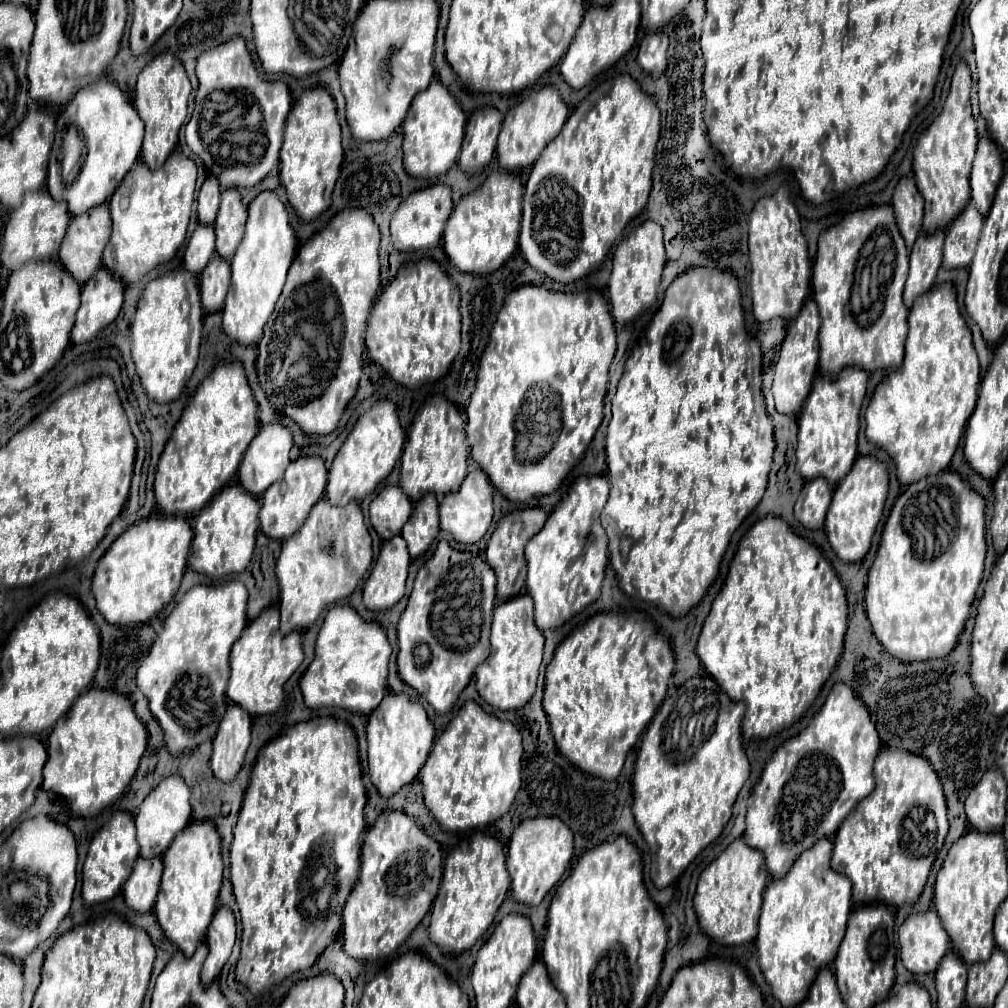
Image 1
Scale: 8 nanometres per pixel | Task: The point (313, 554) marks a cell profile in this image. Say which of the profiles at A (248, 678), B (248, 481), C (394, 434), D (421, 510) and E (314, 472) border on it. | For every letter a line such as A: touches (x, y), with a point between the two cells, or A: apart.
A: touches (279, 622)
B: apart
C: touches (340, 505)
D: apart
E: touches (305, 519)

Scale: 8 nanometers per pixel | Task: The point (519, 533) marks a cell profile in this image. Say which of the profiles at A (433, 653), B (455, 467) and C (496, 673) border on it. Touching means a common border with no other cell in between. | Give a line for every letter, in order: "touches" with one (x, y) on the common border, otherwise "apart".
A: touches (495, 577)
B: apart
C: touches (510, 597)

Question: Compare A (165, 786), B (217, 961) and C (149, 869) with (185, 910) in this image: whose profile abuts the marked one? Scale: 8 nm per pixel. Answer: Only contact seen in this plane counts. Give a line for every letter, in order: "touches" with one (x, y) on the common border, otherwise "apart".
A: touches (174, 837)
B: touches (209, 924)
C: touches (159, 884)

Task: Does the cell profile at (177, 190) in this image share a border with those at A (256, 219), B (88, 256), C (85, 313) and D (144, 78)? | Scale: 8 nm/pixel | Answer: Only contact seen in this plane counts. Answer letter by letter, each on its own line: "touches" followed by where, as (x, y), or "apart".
A: apart
B: touches (109, 232)
C: touches (113, 274)
D: touches (159, 166)

